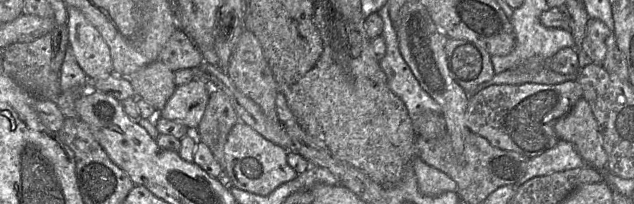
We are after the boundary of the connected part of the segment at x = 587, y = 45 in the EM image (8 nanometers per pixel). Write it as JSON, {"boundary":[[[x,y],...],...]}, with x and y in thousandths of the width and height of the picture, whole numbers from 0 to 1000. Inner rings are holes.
{"boundary":[[[931,88],[910,240],[923,255],[937,309],[950,319],[959,255],[970,235],[975,230],[967,152],[951,103]]]}

